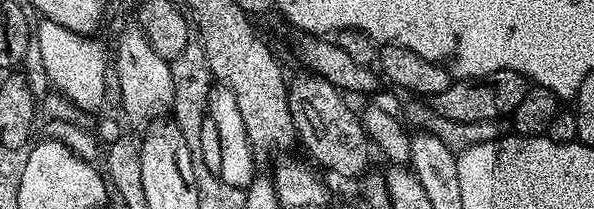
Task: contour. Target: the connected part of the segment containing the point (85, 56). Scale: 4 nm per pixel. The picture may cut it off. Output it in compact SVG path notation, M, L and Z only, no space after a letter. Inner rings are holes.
M41 19L39 23L34 44L47 76L57 87L55 89L76 108L95 113L106 96L106 58L101 46L93 37L78 35L49 20Z

